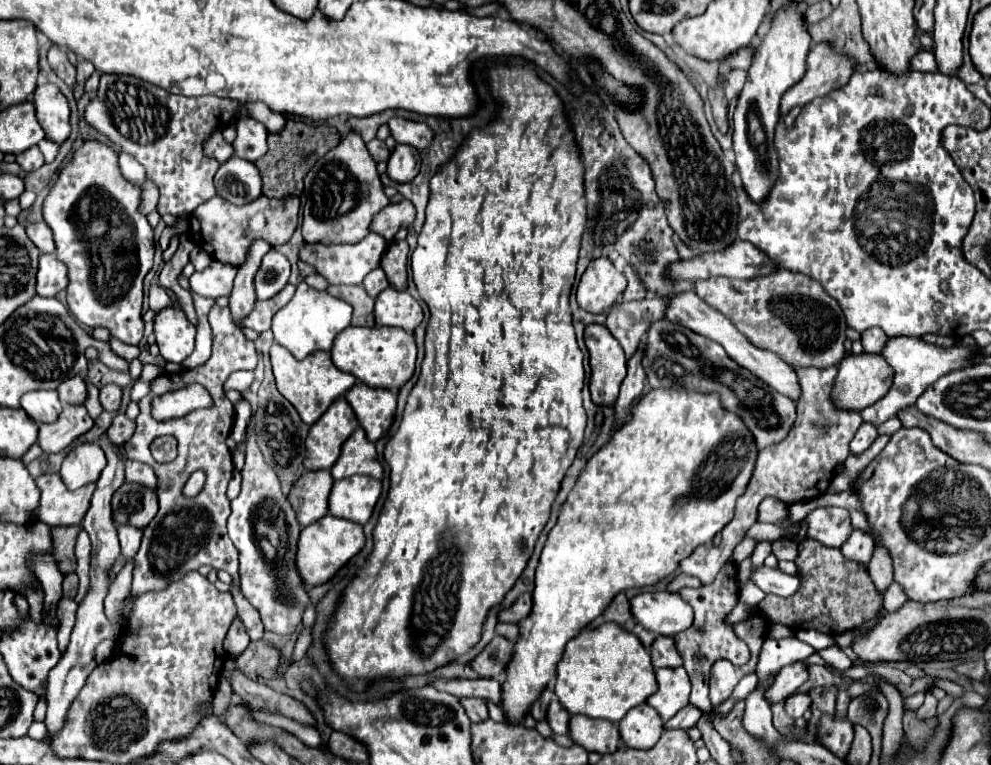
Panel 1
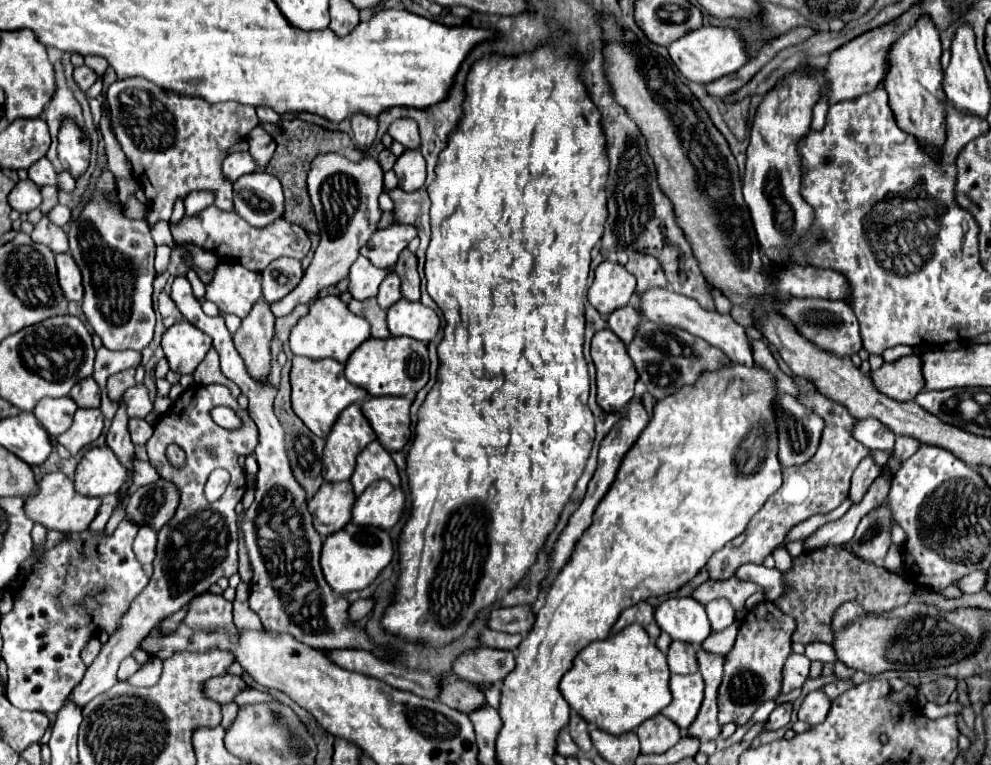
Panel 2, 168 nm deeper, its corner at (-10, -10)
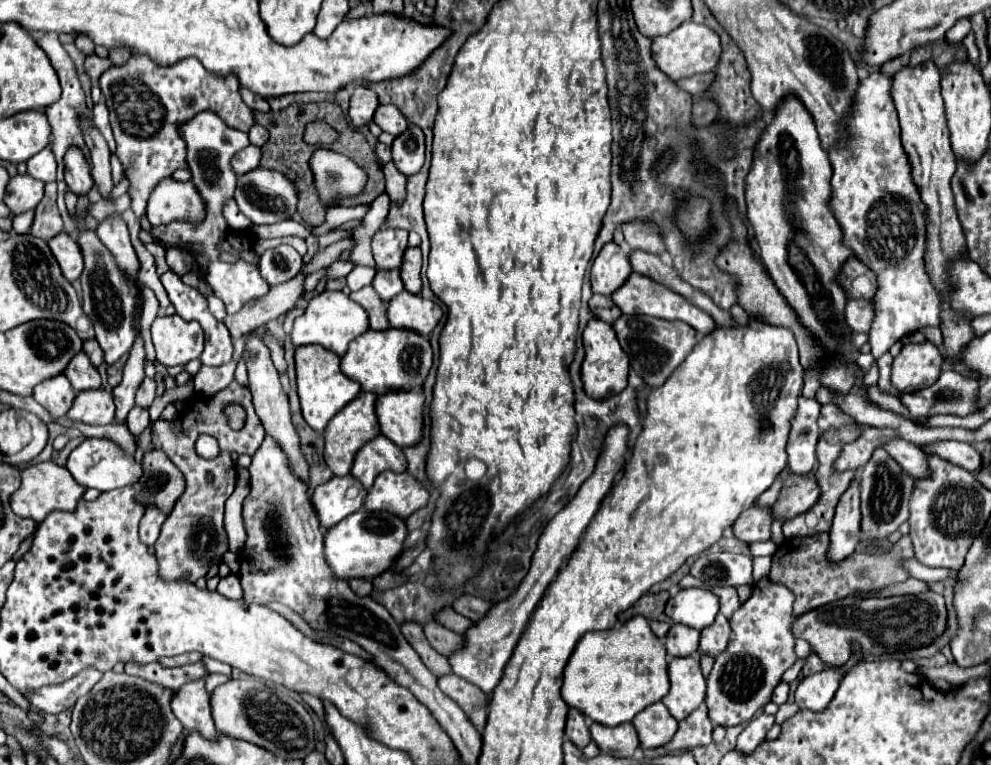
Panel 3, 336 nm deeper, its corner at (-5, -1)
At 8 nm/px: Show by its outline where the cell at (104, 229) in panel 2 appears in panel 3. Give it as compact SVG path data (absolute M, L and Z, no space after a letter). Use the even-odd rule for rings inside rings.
M95 229L79 231L75 241L79 243L79 249L83 253L85 269L81 273L81 287L83 287L83 311L91 317L95 327L95 339L105 351L107 365L115 363L121 355L129 353L131 345L135 343L137 331L137 305L135 295L139 295L139 287L135 283L127 283L123 279L123 271L115 267L115 259L111 259L111 251L99 243L99 237L95 235Z

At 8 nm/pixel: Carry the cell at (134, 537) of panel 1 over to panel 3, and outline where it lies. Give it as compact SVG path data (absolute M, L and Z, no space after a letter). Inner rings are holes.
M147 507L145 509L145 515L143 515L141 523L139 523L139 539L147 547L153 547L153 543L157 541L163 521L165 521L165 515L157 507Z

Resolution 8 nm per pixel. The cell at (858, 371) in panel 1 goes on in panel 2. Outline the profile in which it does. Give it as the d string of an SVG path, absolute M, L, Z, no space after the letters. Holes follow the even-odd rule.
M904 356L872 372L872 380L882 394L896 398L898 402L914 400L916 394L924 390L922 360L920 356Z

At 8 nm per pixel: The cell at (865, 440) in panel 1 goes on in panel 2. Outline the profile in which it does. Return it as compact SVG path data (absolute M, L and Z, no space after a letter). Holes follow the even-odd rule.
M872 456L864 458L864 460L858 464L858 468L856 468L854 476L852 476L850 492L848 492L848 498L852 500L852 504L858 504L858 502L864 498L864 494L866 494L868 488L870 488L870 484L872 484L878 476L880 476L880 470L878 470L876 464L872 462Z

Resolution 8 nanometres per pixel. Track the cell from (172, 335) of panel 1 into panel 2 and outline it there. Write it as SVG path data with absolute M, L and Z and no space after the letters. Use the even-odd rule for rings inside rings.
M186 320L170 326L162 336L168 366L178 374L192 374L212 348L212 338Z

